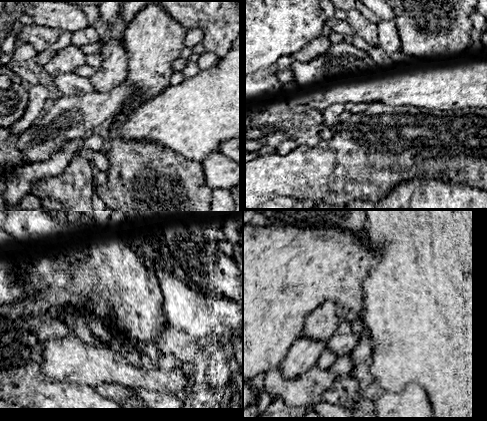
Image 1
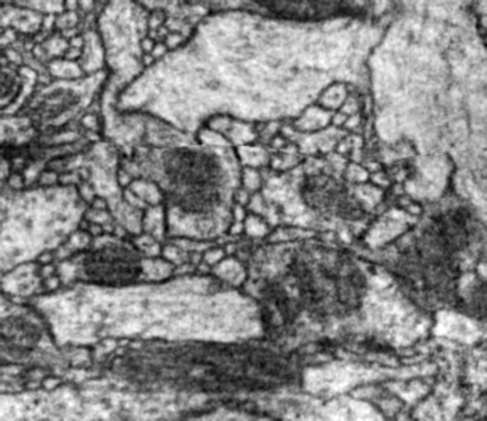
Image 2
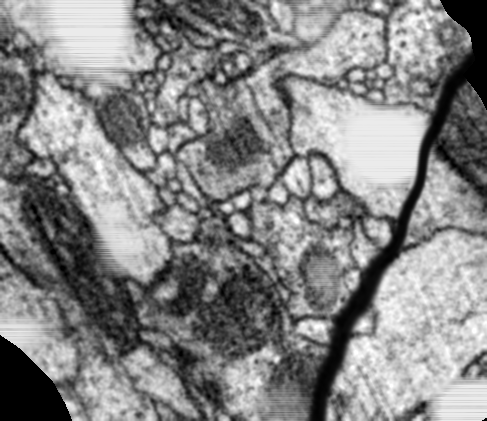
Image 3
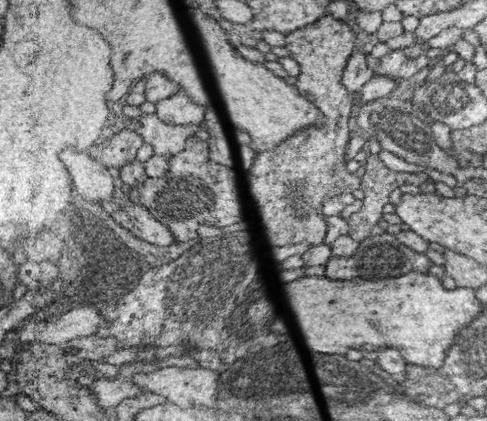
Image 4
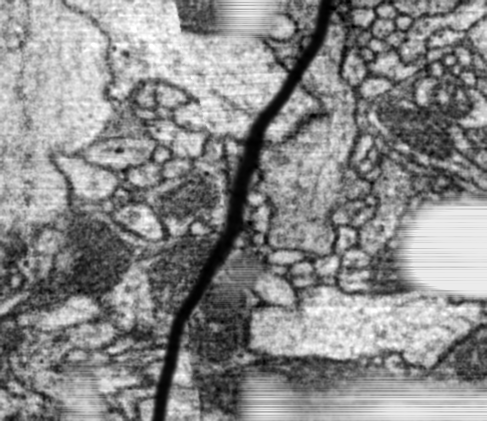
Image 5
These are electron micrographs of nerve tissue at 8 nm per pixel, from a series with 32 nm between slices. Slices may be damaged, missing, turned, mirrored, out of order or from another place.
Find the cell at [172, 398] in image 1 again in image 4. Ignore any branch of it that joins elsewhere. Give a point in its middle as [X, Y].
[109, 392]

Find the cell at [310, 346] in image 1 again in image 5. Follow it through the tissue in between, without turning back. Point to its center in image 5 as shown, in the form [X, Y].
[196, 116]

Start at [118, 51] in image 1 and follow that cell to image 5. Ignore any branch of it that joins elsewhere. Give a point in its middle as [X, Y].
[354, 70]

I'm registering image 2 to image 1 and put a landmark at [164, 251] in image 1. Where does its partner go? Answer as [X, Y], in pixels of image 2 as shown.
[449, 297]

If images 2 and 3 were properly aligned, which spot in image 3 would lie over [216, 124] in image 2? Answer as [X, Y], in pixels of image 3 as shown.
[316, 167]

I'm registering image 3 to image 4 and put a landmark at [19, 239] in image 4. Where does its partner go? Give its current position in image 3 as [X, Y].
[332, 411]

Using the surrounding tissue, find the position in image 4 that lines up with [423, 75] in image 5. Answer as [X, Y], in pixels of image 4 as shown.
[422, 75]

